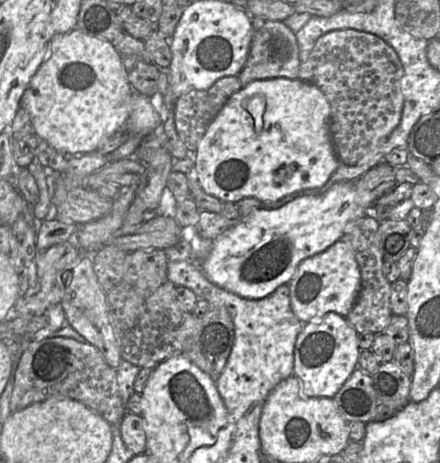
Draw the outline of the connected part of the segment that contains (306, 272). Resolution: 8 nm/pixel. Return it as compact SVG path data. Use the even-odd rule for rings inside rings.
M338 240L323 252L303 260L288 285L291 308L304 324L315 322L328 312L336 312L346 318L357 300L361 273L350 245Z

